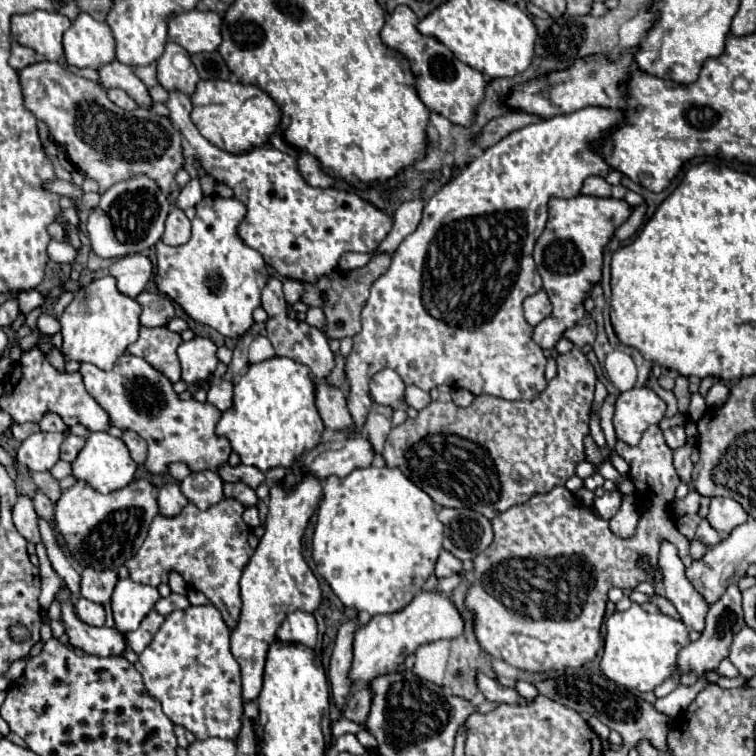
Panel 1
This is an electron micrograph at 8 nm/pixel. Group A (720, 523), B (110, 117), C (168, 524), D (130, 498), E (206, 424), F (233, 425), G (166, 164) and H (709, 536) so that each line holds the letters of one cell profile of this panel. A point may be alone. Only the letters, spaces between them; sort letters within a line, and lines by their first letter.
A
B G
C
D
E
F
H

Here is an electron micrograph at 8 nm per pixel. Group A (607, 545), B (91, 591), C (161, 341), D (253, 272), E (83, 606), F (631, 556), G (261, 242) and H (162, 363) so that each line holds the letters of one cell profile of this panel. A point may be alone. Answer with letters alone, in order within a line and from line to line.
A F
B
C H
D
E
G

